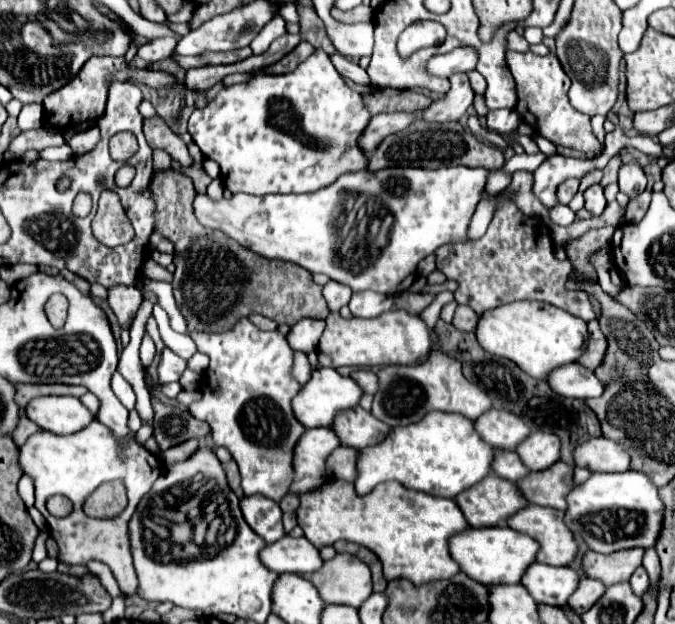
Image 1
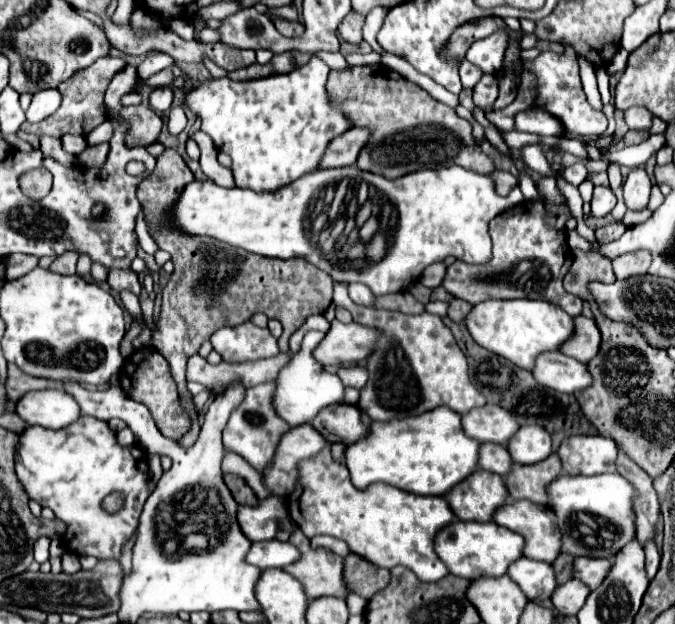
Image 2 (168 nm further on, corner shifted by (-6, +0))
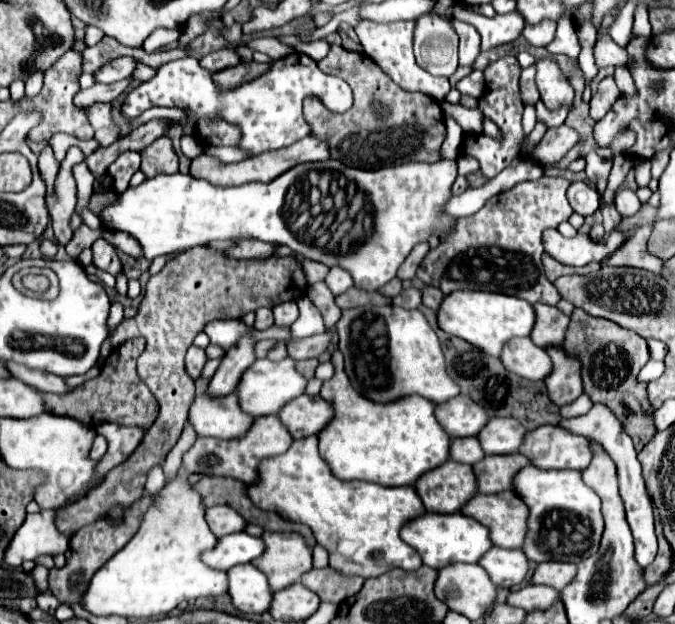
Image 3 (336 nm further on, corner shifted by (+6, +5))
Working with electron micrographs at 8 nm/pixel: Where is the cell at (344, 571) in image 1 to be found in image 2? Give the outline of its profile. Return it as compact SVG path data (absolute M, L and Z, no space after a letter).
M294 528L288 542L300 548L300 560L284 570L304 584L304 592L310 600L320 596L346 596L340 556L326 552L324 548L312 548L300 528Z

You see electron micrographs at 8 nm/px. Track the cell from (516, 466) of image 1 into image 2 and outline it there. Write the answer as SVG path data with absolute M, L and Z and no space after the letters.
M480 444L480 468L506 476L512 468L512 458L500 444Z

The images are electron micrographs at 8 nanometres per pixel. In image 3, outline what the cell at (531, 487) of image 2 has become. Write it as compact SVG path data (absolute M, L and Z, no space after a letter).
M522 453L486 455L486 459L474 465L478 479L478 493L514 491L514 475L528 465L532 465L532 461Z

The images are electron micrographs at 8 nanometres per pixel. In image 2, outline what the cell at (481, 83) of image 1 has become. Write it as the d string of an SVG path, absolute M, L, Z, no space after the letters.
M484 74L482 80L474 86L474 104L478 108L492 106L494 100L498 98L498 82L494 74Z

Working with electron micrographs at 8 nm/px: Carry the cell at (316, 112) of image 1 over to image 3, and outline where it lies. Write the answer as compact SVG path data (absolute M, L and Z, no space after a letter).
M290 53L274 61L264 75L234 89L220 89L214 83L210 71L200 67L196 59L184 57L160 65L154 79L132 89L122 105L122 113L134 119L150 107L176 107L192 113L196 121L214 121L220 117L240 129L240 141L236 147L246 151L248 157L256 157L264 151L290 147L310 133L310 125L302 115L302 101L306 95L320 97L330 111L342 113L352 107L352 93L348 93L348 85L340 77L324 75L316 61L302 53Z

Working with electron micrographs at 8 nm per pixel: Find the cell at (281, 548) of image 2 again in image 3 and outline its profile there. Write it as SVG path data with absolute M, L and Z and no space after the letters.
M244 531L232 533L220 539L220 543L216 545L216 551L208 551L208 555L204 555L204 563L208 563L210 567L228 571L234 565L254 561L264 553L264 547L266 547L264 541L258 537L252 537Z

